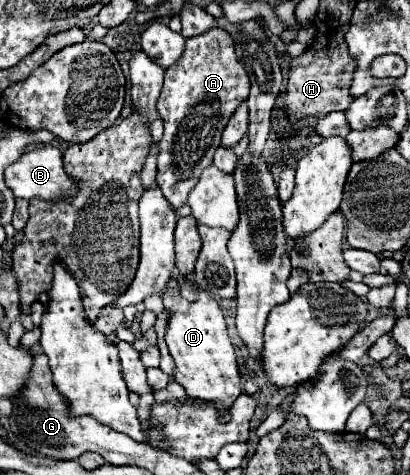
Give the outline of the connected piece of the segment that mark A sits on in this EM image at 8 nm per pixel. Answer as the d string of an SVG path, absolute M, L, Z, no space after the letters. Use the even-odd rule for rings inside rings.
M210 28L200 36L186 38L186 48L174 68L166 70L164 88L158 98L158 114L164 120L164 136L160 140L158 176L166 200L178 210L190 188L212 164L212 156L220 146L220 136L234 110L248 98L250 80L240 64L232 34L224 28Z

